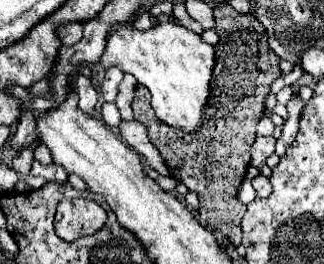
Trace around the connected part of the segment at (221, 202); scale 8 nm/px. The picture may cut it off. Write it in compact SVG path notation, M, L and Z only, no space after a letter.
M241 16L247 24L221 24L215 28L219 34L219 44L215 46L215 76L213 76L213 92L209 98L209 112L205 116L205 124L197 136L181 136L181 132L173 132L167 124L161 124L153 116L153 108L149 104L149 90L139 84L133 98L135 120L147 126L149 140L157 146L165 164L177 172L175 176L199 196L199 222L219 230L229 238L233 246L241 244L241 218L245 208L237 200L237 190L245 178L249 166L249 150L257 138L257 124L263 116L265 96L269 94L269 86L275 78L281 76L277 66L279 58L269 48L265 28L259 24L255 16Z

